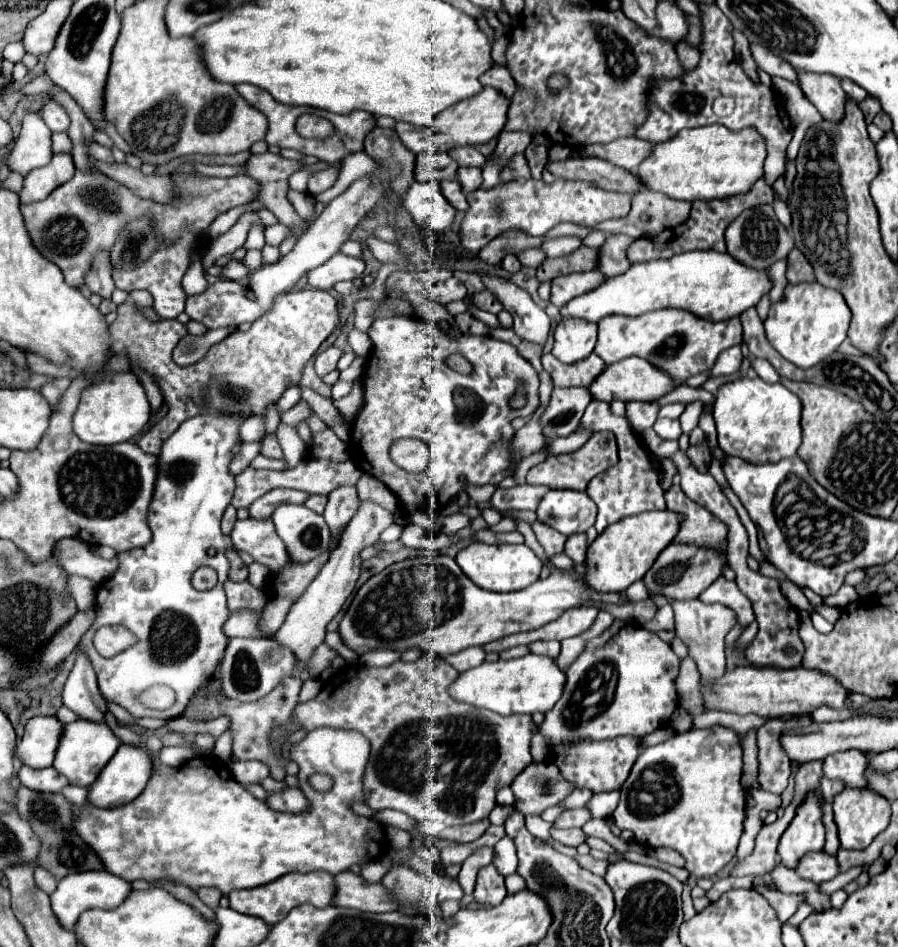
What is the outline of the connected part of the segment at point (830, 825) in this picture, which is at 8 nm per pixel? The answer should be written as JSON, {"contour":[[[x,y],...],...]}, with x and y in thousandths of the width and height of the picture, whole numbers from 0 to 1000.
{"contour":[[[916,847],[916,857],[919,857],[916,860],[916,870],[919,870],[919,876],[921,876],[916,900],[930,904],[932,898],[934,898],[934,883],[932,883],[932,870],[928,866],[928,855],[925,855],[923,847]]]}

